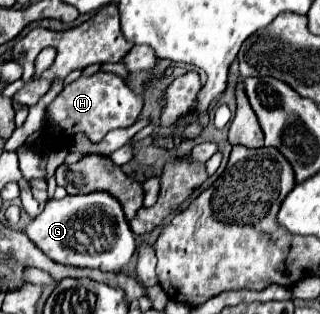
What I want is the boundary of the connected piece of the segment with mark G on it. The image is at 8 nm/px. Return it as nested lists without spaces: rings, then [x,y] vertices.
[[[109,193],[51,199],[45,209],[27,227],[23,227],[23,233],[45,255],[49,255],[49,259],[71,267],[95,267],[101,271],[119,273],[135,253],[135,235],[127,225],[119,201]]]

